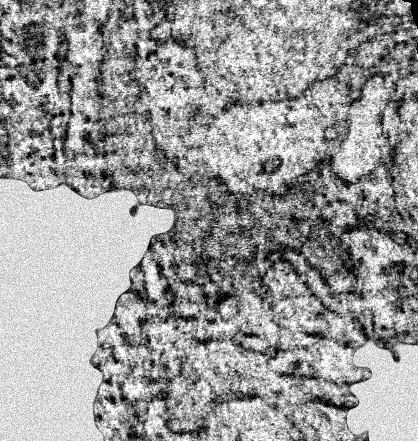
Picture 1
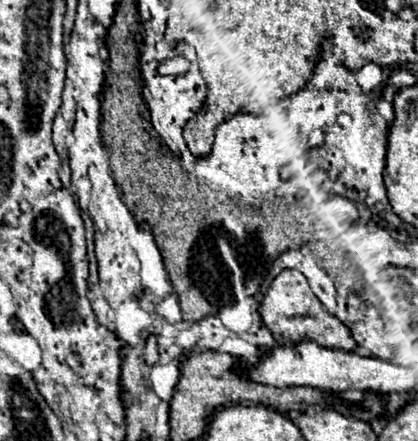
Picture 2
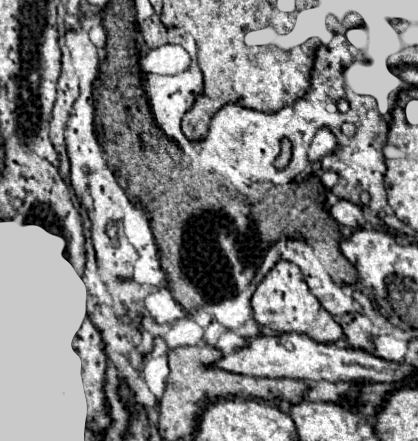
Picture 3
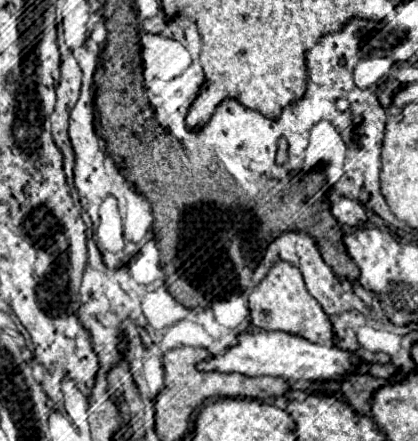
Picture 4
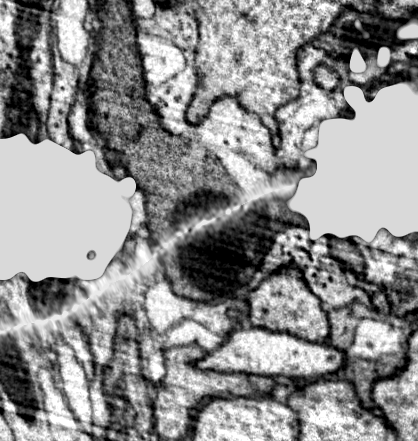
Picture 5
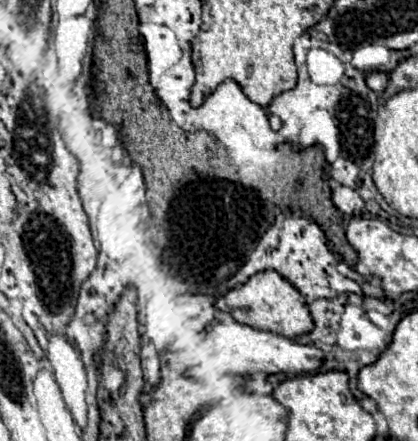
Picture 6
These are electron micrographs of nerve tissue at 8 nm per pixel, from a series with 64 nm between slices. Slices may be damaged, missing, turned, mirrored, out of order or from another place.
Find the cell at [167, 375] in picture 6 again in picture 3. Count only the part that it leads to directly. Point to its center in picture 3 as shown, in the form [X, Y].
[193, 380]

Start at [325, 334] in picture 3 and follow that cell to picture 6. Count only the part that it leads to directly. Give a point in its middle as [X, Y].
[269, 302]

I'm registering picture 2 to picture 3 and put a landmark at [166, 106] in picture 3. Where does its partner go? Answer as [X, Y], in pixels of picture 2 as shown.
[170, 113]

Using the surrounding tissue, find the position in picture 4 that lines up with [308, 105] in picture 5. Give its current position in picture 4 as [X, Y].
[313, 103]

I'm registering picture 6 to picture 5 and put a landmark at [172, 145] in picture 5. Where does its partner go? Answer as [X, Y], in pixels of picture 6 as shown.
[172, 136]

